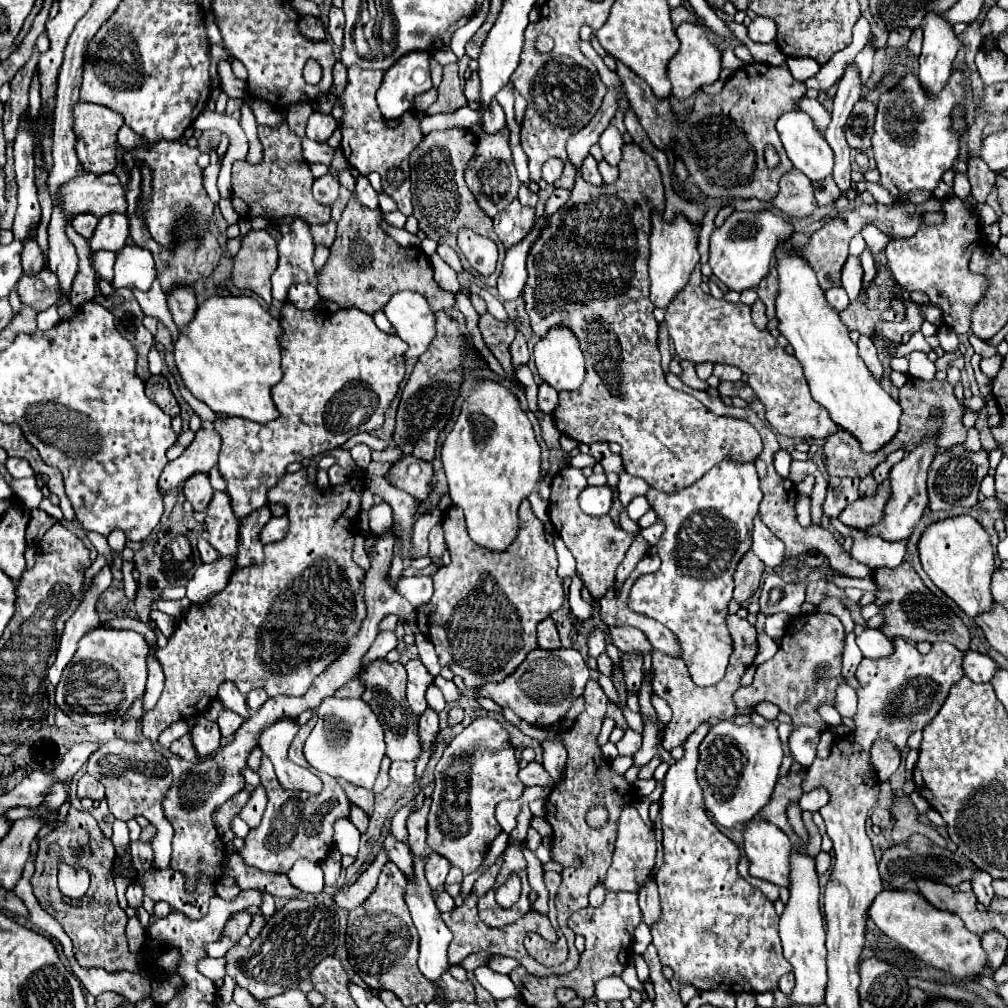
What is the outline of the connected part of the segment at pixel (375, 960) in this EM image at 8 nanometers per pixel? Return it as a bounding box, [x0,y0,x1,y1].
[347,862,475,1006]

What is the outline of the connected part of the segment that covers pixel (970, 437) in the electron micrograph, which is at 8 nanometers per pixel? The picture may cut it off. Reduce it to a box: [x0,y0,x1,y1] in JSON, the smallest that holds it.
[961,428,981,452]

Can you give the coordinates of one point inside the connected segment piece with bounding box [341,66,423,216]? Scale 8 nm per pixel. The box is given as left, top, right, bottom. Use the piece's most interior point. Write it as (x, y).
(369, 145)

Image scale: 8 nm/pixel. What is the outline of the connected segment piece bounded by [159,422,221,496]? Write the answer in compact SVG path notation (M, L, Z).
M203 422L201 430L195 434L195 440L187 446L187 450L177 460L165 466L159 480L161 494L167 496L197 472L209 472L217 464L219 444L221 438L213 430L213 424Z

